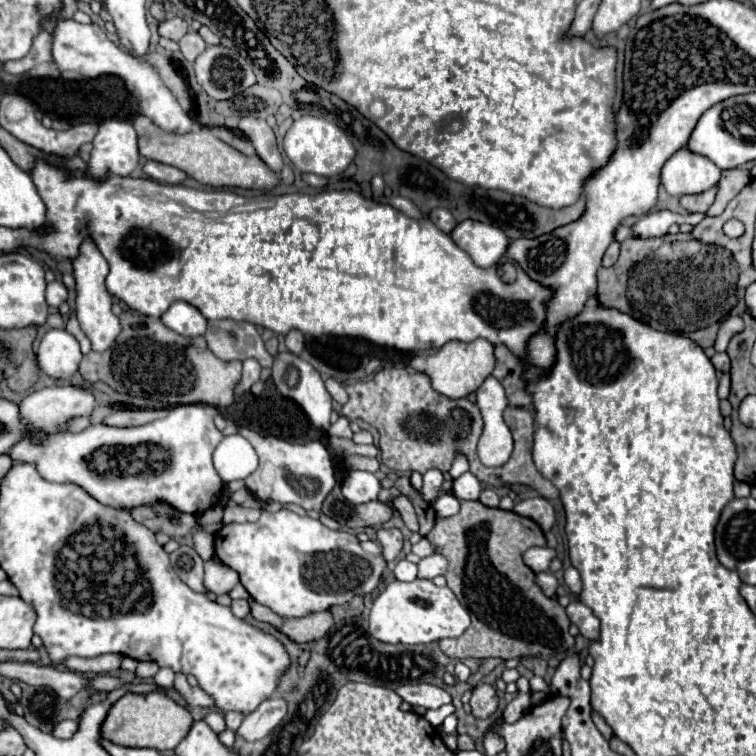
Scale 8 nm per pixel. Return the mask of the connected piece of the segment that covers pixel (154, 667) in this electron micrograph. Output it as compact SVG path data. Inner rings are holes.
M138 662L138 670L134 672L136 678L152 678L158 672L158 664L154 662Z

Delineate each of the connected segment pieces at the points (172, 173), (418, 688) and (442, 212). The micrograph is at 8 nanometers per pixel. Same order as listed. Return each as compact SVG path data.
M146 160L142 170L148 178L152 178L154 182L160 182L160 184L180 184L186 178L186 174L182 170L168 166L168 164L154 162L154 160Z
M408 684L408 686L400 686L396 690L404 702L412 704L412 706L422 706L422 708L440 708L444 704L452 702L452 696L432 684Z
M434 208L434 212L430 212L430 220L444 232L444 234L450 234L456 226L456 220L454 216L446 210L446 208Z

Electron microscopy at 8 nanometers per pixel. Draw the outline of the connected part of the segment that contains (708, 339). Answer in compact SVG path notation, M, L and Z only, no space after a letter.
M708 326L708 328L702 328L702 330L692 332L690 338L694 338L694 342L696 342L700 348L710 348L710 346L714 346L716 332L718 332L718 326Z

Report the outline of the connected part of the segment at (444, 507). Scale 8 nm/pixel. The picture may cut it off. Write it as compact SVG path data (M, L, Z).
M442 494L436 502L434 502L434 510L440 518L446 518L446 516L454 516L458 514L460 510L460 502L454 494Z

